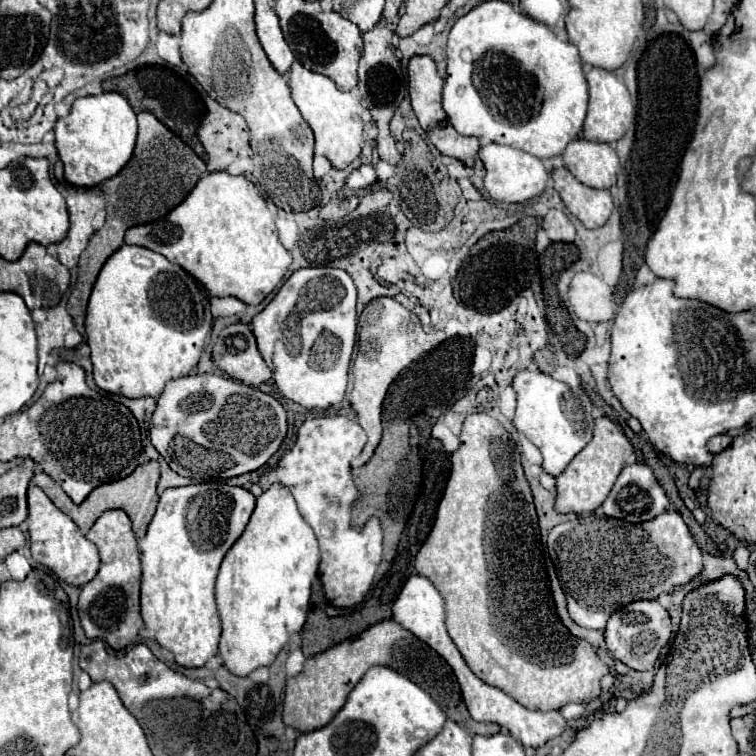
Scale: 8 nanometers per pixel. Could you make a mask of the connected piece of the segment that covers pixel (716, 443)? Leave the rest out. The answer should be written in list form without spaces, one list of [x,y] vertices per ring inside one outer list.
[[[715,435],[711,437],[711,441],[707,441],[707,449],[711,453],[721,453],[725,447],[729,447],[729,443],[731,443],[729,435]]]

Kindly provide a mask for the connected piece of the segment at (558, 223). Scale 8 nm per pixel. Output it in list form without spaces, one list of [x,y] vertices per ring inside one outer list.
[[[551,209],[545,217],[543,217],[543,229],[547,233],[547,237],[551,241],[565,241],[565,243],[573,243],[575,239],[575,225],[569,221],[569,217],[559,211],[559,209]]]

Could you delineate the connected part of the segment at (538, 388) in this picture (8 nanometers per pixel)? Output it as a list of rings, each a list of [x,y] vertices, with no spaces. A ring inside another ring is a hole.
[[[559,363],[551,374],[543,373],[539,369],[521,369],[513,377],[513,389],[517,393],[513,425],[517,431],[525,433],[525,437],[541,451],[543,469],[553,477],[557,477],[593,437],[594,419],[591,412],[598,409],[583,391],[582,382],[575,367],[562,366]],[[568,374],[576,374],[579,383],[573,383],[574,386],[564,383],[564,375]]]

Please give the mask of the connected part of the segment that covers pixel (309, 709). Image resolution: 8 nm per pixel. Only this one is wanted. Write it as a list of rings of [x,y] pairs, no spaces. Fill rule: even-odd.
[[[393,619],[379,621],[371,627],[367,627],[365,631],[361,631],[355,639],[345,639],[345,641],[329,647],[327,651],[307,659],[305,669],[299,675],[287,679],[285,699],[283,699],[283,723],[291,725],[293,729],[297,729],[301,733],[327,725],[335,717],[335,713],[345,705],[345,699],[347,699],[347,693],[351,691],[351,687],[373,665],[391,665],[393,669],[407,675],[411,681],[425,687],[431,693],[431,697],[437,701],[437,705],[447,713],[447,717],[459,721],[461,725],[465,725],[465,729],[469,729],[473,733],[483,733],[483,735],[499,733],[499,729],[501,729],[499,725],[483,723],[479,729],[479,725],[473,723],[463,713],[463,701],[459,701],[461,699],[459,683],[453,677],[453,671],[449,669],[449,665],[427,643],[417,639],[411,631],[403,629]]]

